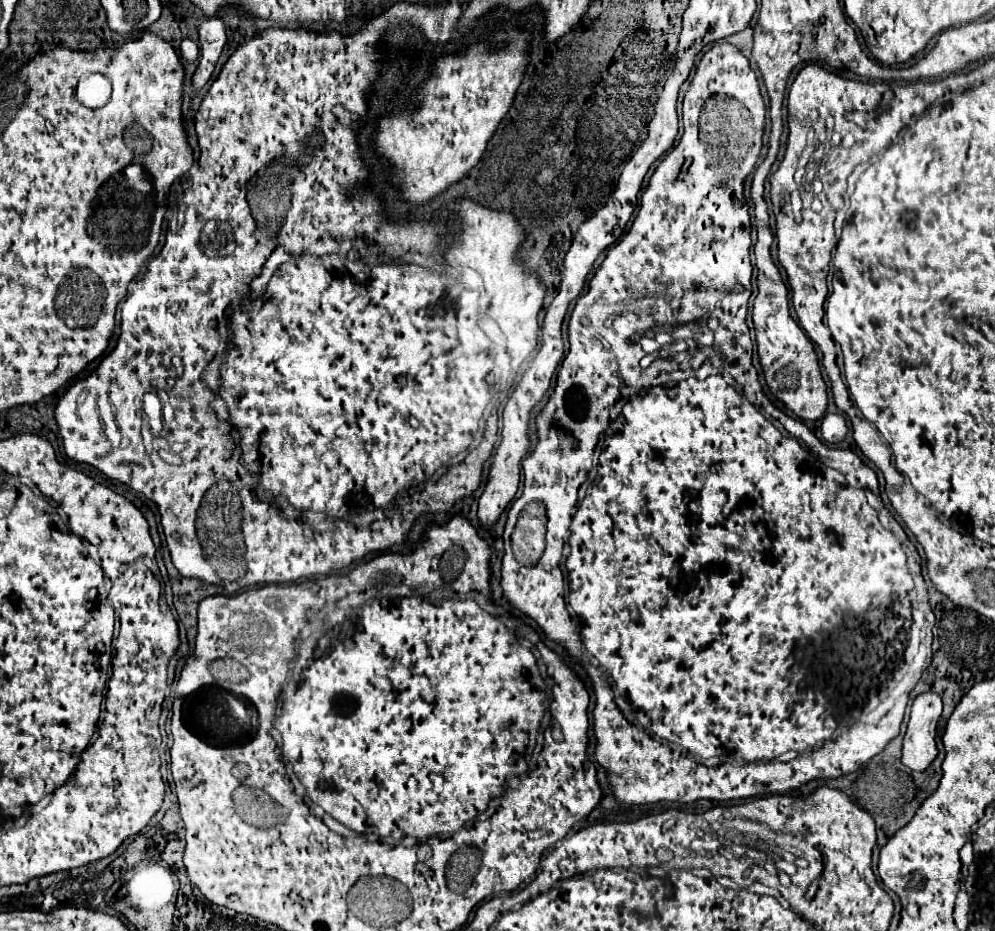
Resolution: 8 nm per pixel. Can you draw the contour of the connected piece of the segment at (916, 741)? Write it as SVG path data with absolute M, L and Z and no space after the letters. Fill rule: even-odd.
M920 693L912 703L910 723L902 745L902 763L914 771L924 771L938 755L935 741L942 713L942 697Z

